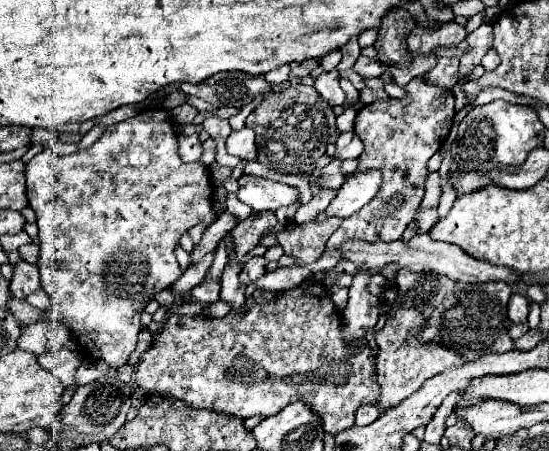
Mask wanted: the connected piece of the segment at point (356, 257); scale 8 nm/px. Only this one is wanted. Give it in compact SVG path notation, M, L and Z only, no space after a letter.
M415 235L409 241L397 239L391 243L377 241L377 243L367 243L367 241L347 241L339 247L341 259L347 259L355 265L365 265L371 269L381 269L389 263L395 263L399 269L409 269L409 271L437 271L441 275L447 275L453 281L463 281L463 283L487 283L487 281L505 281L505 283L517 283L521 281L521 275L515 275L509 267L495 267L491 263L481 263L477 259L471 259L465 251L451 243L441 243L433 241L429 235Z

